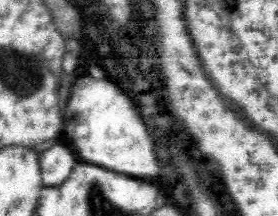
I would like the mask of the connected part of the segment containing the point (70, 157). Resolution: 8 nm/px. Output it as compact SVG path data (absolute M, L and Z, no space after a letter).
M55 145L51 149L43 149L38 153L38 162L41 167L40 173L44 188L59 186L67 180L67 177L73 172L75 167L75 151L63 147L63 145Z

